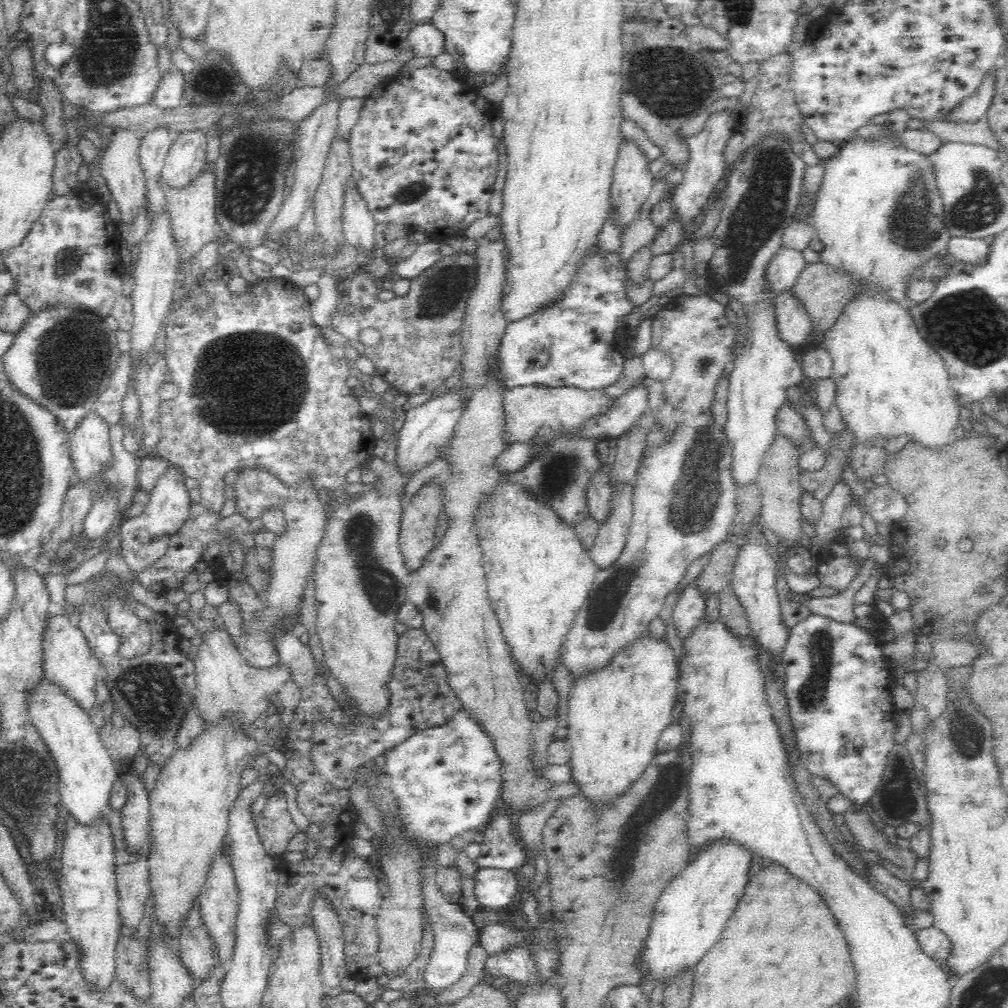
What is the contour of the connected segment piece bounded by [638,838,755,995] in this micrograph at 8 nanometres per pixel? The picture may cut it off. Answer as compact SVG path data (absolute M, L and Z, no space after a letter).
M730 838L710 840L688 854L685 868L665 884L653 912L646 951L642 954L642 969L646 978L642 984L638 984L647 994L652 995L656 986L663 986L664 980L675 975L682 967L694 968L702 955L718 940L719 934L726 928L740 898L746 892L754 855L750 847L740 845Z

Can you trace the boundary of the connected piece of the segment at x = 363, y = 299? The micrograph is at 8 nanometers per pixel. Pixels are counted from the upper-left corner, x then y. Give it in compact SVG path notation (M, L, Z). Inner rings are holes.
M456 252L450 256L443 257L442 260L439 260L434 266L430 266L428 270L422 272L416 276L416 278L410 279L410 286L408 292L404 296L395 296L390 300L382 300L378 297L378 289L379 289L379 282L375 279L372 279L369 274L362 273L357 274L352 278L350 281L349 289L346 292L349 295L349 300L352 306L350 306L350 314L338 314L333 319L333 324L331 328L336 330L338 333L342 334L342 336L348 339L349 344L354 347L356 350L359 350L360 353L363 354L364 357L369 359L374 363L376 367L376 372L378 375L382 376L385 380L388 381L388 384L391 388L393 388L396 392L400 392L406 395L410 394L420 394L420 393L428 393L428 392L435 392L439 391L443 388L444 382L452 374L454 374L454 370L460 364L460 360L462 358L462 328L464 323L464 316L466 312L466 305L467 305L467 298L474 286L475 281L475 260L472 254L467 253L460 253ZM366 328L375 328L380 332L380 340L378 344L367 346L363 344L359 339L358 336L362 330L366 330Z

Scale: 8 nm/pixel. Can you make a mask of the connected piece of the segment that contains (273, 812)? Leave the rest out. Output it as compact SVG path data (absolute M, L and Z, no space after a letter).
M285 792L275 793L256 820L264 850L277 858L282 857L290 839L300 831L288 812L286 799Z

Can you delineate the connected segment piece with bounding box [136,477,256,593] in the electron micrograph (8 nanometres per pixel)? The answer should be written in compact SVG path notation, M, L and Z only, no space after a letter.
M187 477L184 480L186 488L189 492L189 512L188 518L180 528L178 532L174 532L168 540L168 546L166 546L166 554L162 558L158 558L156 562L152 562L151 566L146 567L146 570L137 576L137 581L147 590L158 593L162 590L169 592L175 589L181 589L183 580L189 574L194 573L194 566L196 563L205 559L205 553L208 548L214 543L220 543L220 539L230 536L230 538L238 538L244 546L244 557L248 550L256 547L254 542L254 536L256 536L256 530L252 527L252 522L244 518L244 516L235 512L226 518L219 518L215 521L216 516L214 512L210 511L201 502L201 492L199 482L192 477Z

